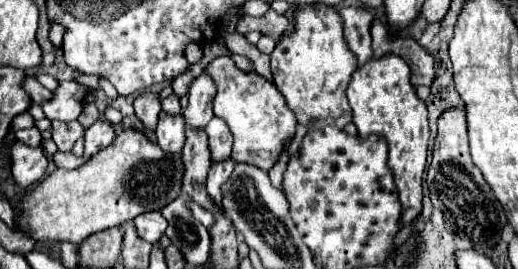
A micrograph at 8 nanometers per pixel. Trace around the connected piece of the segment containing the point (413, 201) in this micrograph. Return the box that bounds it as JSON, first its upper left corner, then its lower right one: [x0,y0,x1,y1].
[347,56,429,228]

